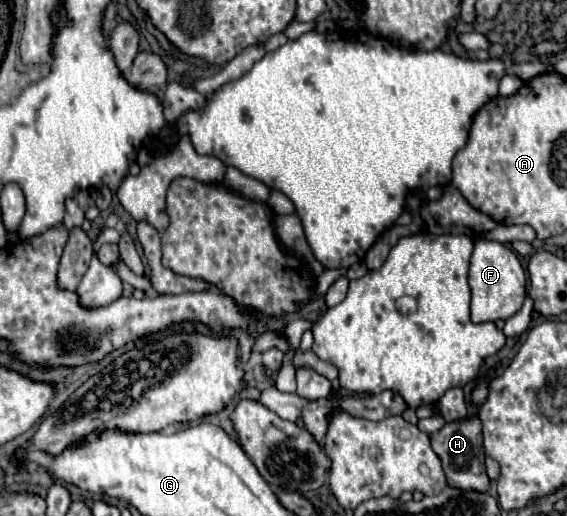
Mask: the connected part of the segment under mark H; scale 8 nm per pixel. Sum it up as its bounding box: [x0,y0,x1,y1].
[430,415,490,493]

